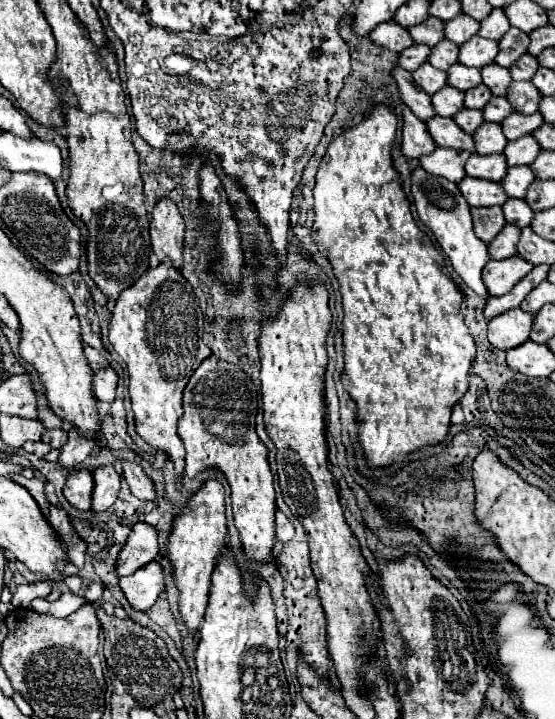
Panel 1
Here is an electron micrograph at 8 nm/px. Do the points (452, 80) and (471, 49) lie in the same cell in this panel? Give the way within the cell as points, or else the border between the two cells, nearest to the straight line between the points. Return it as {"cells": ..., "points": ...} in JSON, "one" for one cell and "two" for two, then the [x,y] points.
{"cells":"two","points":[[457,63],[463,64],[464,66],[481,69]]}

